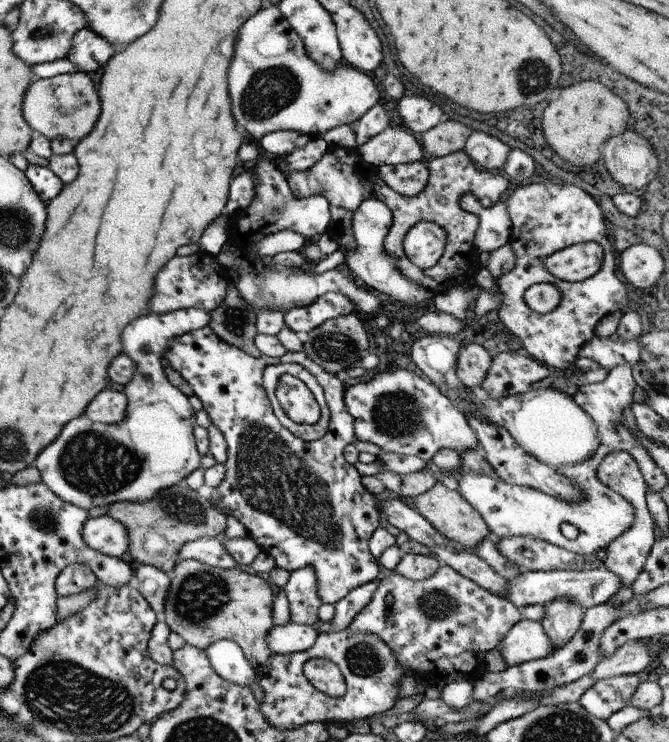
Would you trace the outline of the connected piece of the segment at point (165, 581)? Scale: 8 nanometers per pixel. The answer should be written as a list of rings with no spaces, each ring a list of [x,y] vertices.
[[[134,564],[133,572],[133,585],[151,610],[160,618],[170,580],[164,572],[149,564]]]

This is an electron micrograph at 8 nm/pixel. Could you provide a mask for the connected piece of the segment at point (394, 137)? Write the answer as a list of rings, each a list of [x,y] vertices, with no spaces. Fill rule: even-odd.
[[[389,126],[357,146],[355,151],[375,169],[381,165],[395,166],[421,161],[423,157],[422,146],[416,136],[407,130]]]

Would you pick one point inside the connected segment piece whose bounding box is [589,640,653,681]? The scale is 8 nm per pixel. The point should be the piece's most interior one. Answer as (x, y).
(630, 658)

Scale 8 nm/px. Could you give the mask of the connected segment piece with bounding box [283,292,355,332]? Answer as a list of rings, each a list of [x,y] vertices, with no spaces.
[[[326,292],[314,303],[284,312],[284,325],[293,332],[309,332],[327,319],[355,312],[350,300],[338,292]]]

